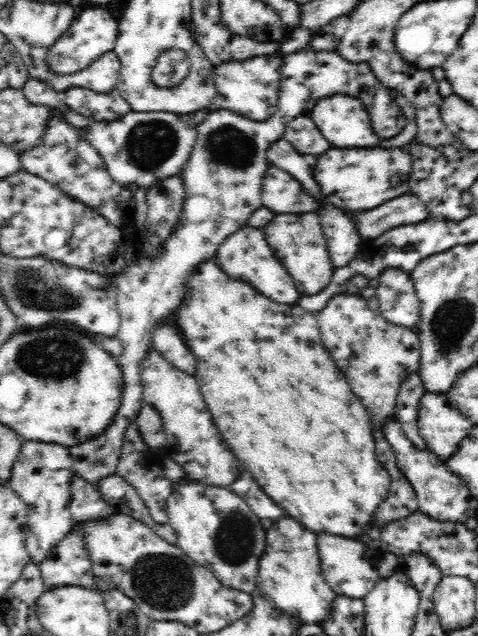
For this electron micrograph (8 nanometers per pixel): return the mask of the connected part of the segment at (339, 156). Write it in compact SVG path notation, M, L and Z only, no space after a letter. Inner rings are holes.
M403 148L328 149L316 159L314 179L320 185L324 203L344 211L357 212L372 209L382 203L409 192L409 171L412 161Z

